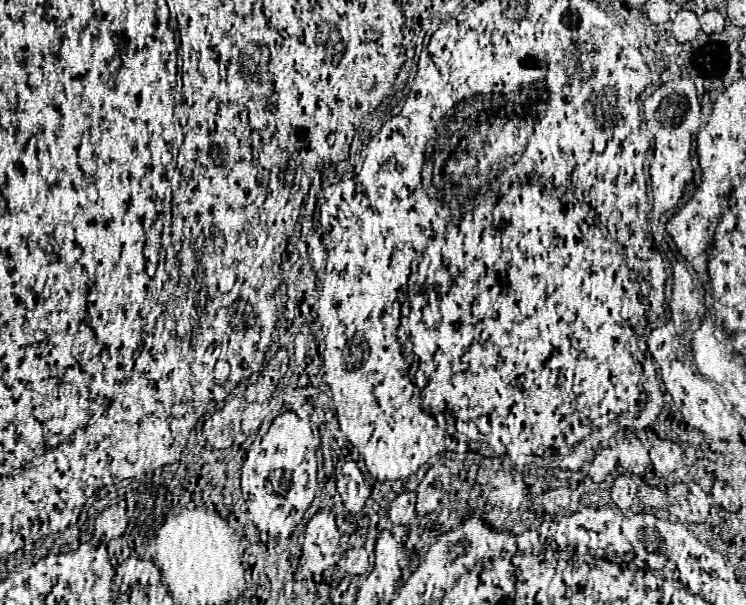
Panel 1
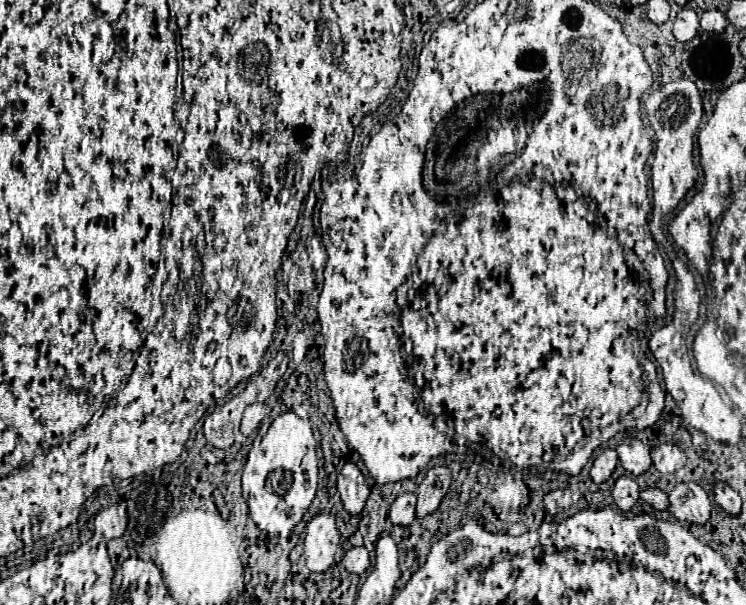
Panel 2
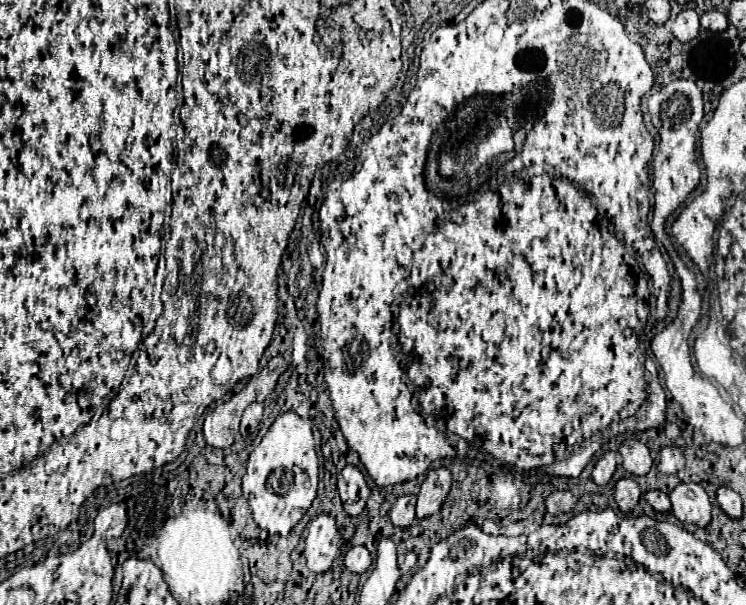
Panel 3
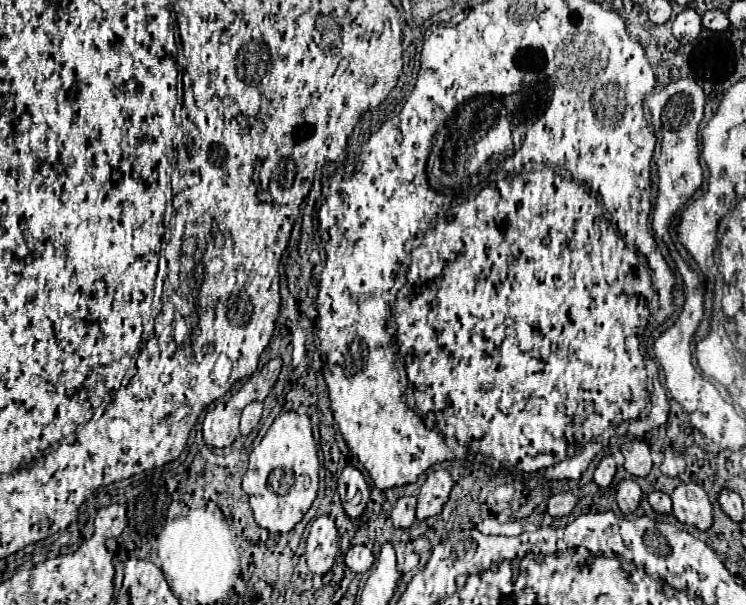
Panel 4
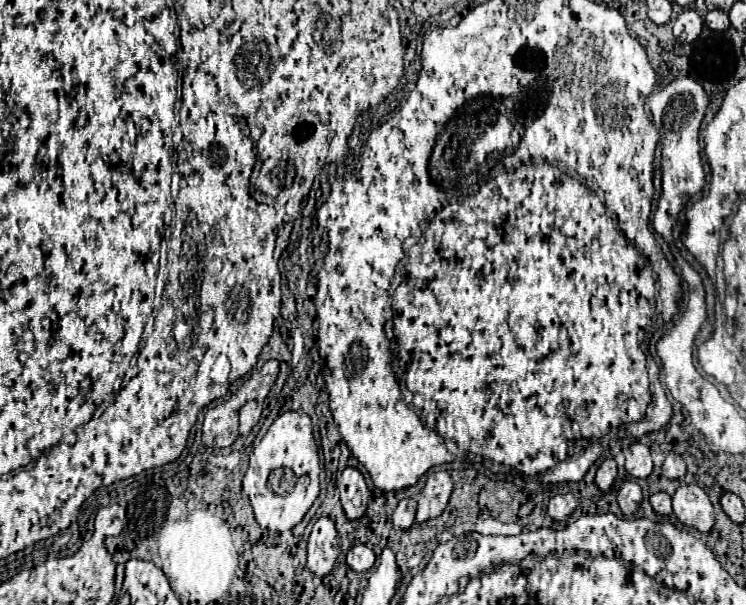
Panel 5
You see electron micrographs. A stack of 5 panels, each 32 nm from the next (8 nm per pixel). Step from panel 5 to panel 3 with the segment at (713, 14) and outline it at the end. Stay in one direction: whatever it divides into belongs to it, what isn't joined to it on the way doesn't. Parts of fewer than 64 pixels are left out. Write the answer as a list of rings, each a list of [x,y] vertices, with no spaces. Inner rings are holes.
[[[710,10],[700,18],[700,26],[706,30],[712,30],[712,32],[722,32],[728,26],[728,18],[726,18],[726,14],[722,14],[718,10]]]

